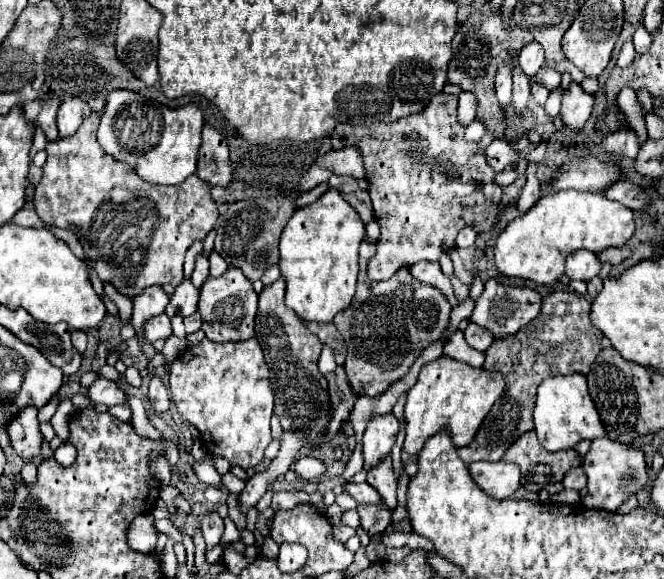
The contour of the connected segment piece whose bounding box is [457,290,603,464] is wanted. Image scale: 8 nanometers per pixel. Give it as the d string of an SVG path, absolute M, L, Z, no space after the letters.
M569 290L549 292L543 298L539 316L533 322L529 322L529 326L523 326L521 332L509 338L499 338L489 346L489 350L485 352L483 368L503 372L507 386L503 396L493 404L493 408L485 416L485 422L479 426L479 432L475 434L473 442L469 446L457 448L465 464L477 460L497 462L503 458L505 450L521 434L533 430L535 392L537 386L547 376L589 372L595 356L601 350L601 340L603 340L601 330L597 330L597 326L593 326L589 318L589 310L591 310L591 302L577 292L569 292Z

